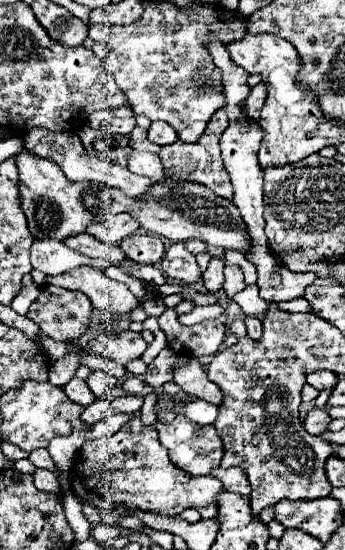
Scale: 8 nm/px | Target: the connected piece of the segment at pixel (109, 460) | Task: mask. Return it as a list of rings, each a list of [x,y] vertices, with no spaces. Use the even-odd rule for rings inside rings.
[[[136,416],[134,420],[128,420],[116,434],[84,442],[78,460],[70,470],[70,490],[78,502],[98,506],[104,514],[102,522],[118,524],[134,510],[176,516],[186,508],[194,508],[204,520],[214,518],[214,496],[222,490],[222,484],[210,474],[192,476],[174,466],[168,458],[168,450],[158,440],[156,428],[152,424],[142,424],[140,416]]]

